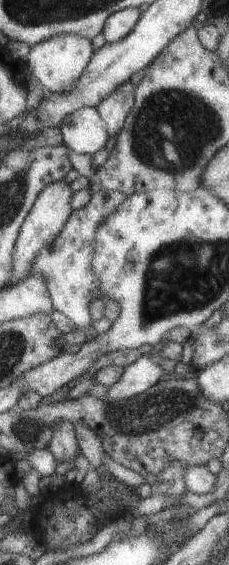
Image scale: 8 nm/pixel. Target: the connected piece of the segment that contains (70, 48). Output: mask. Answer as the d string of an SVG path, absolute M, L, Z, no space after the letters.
M59 35L31 46L25 65L30 70L31 76L41 84L44 92L62 93L73 89L93 53L91 40L79 35Z

